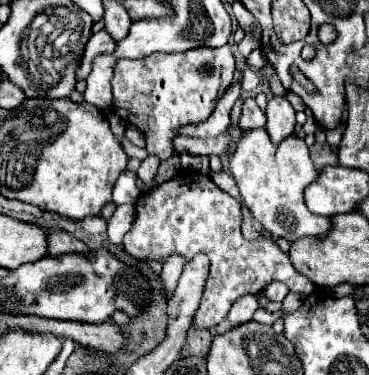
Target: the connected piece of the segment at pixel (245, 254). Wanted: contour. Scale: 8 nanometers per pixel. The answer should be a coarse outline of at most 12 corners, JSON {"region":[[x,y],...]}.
{"region":[[209,176],[139,198],[123,240],[139,260],[207,254],[195,328],[279,280],[311,294],[269,238],[247,242],[241,204]]}

